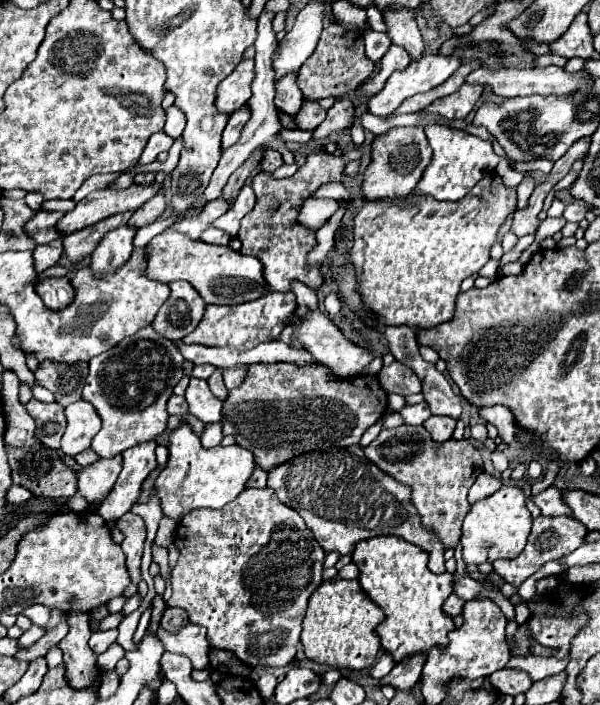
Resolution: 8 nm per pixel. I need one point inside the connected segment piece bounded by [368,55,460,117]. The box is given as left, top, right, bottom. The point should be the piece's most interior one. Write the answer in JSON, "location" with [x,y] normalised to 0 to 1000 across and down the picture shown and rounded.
{"location":[702,108]}

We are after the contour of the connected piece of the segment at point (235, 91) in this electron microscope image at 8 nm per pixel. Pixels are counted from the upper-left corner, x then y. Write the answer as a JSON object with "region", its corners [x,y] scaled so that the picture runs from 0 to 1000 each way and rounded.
{"region":[[[407,84],[367,121],[360,149],[373,160],[390,160],[403,149],[413,146],[420,135],[420,112],[423,112],[423,84]]]}

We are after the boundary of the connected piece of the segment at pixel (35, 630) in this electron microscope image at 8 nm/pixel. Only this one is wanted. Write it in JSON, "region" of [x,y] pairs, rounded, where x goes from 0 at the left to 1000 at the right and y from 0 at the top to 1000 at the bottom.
{"region":[[[53,887],[53,892],[40,895],[40,901],[30,906],[30,915],[33,915],[33,921],[40,921],[40,918],[50,918],[50,915],[53,915],[53,912],[60,912],[60,909],[63,909],[70,901],[73,901],[73,895],[70,895],[67,889]]]}

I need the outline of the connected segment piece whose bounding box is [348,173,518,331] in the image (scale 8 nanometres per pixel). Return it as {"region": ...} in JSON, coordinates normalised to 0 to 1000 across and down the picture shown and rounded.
{"region":[[[810,245],[807,254],[803,254],[770,285],[760,285],[760,288],[727,285],[727,282],[720,282],[720,279],[700,279],[690,294],[683,294],[683,296],[667,296],[667,294],[653,291],[647,282],[640,282],[640,285],[610,285],[607,294],[600,296],[600,302],[597,302],[593,311],[590,311],[590,348],[587,348],[583,359],[580,359],[580,367],[583,367],[583,373],[590,376],[590,384],[593,384],[597,416],[600,416],[600,421],[603,421],[603,430],[607,430],[610,444],[637,450],[637,452],[630,452],[630,455],[637,455],[643,464],[647,464],[647,461],[660,461],[660,464],[663,464],[663,461],[680,461],[680,464],[687,464],[690,470],[717,467],[717,464],[727,464],[727,461],[733,461],[733,458],[740,458],[740,455],[750,455],[753,447],[757,447],[760,421],[763,421],[763,416],[767,416],[767,401],[770,401],[780,390],[797,387],[797,384],[813,373],[813,367],[817,367],[817,350],[827,345],[827,330],[830,330],[833,319],[843,313],[843,308],[860,299],[860,285],[863,285],[863,282],[860,282],[860,268],[843,268],[843,265],[837,262],[833,251],[830,251],[830,248],[823,251],[823,245]]]}

